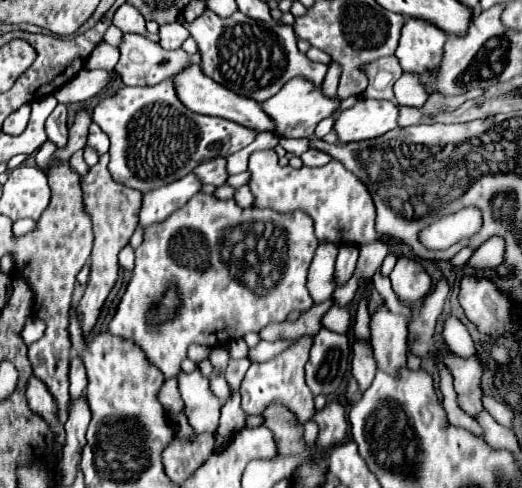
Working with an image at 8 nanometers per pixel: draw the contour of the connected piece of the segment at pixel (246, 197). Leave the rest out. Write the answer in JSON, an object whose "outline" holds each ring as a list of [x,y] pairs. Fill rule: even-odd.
{"outline":[[[247,185],[235,189],[235,197],[233,197],[233,199],[235,199],[235,203],[237,203],[241,209],[247,209],[247,207],[253,205],[253,197],[251,197],[251,191],[249,191]]]}

